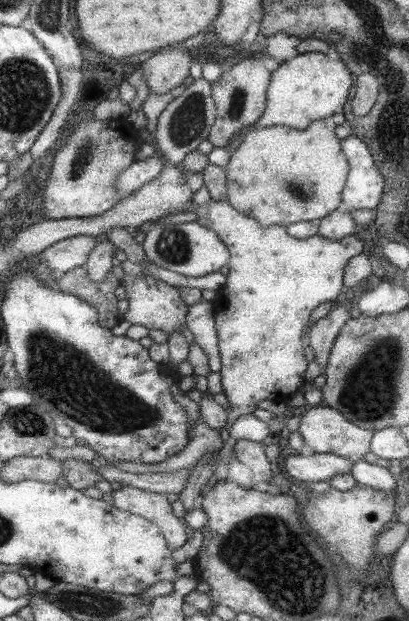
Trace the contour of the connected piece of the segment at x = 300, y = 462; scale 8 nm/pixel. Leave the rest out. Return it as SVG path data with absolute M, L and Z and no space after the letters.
M298 453L284 461L284 471L290 480L298 484L308 485L317 481L328 481L334 475L350 473L354 463L330 453L305 455Z

